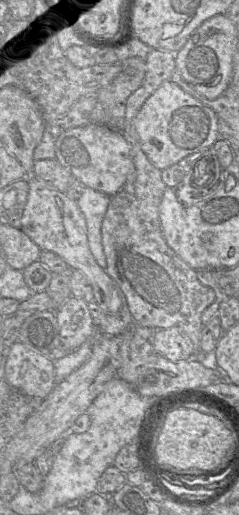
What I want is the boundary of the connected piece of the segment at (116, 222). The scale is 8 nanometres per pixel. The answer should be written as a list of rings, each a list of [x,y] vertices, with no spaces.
[[[153,49],[145,58],[146,75],[141,86],[126,101],[125,123],[122,134],[131,148],[133,169],[121,190],[111,197],[109,207],[101,227],[102,246],[107,261],[106,272],[122,290],[133,323],[153,330],[177,327],[188,337],[194,348],[194,357],[200,356],[200,341],[203,324],[201,316],[205,309],[215,300],[215,292],[204,286],[197,278],[197,272],[184,262],[166,243],[159,220],[159,206],[165,189],[161,171],[155,167],[141,148],[139,136],[134,129],[134,120],[144,102],[165,81],[170,80],[175,70],[177,52]]]

